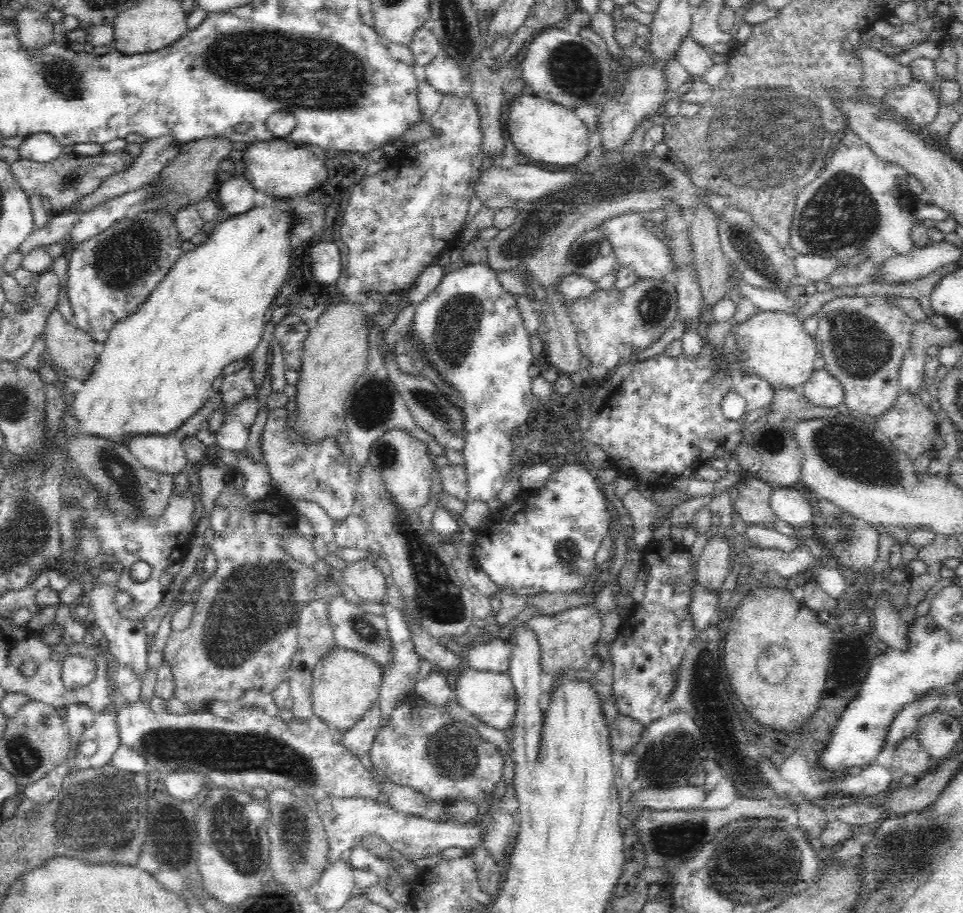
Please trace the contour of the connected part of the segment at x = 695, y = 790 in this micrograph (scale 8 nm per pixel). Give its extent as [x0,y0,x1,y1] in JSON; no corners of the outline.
[631,783,706,811]

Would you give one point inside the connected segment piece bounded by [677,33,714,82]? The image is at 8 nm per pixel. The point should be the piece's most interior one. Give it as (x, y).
(694, 58)

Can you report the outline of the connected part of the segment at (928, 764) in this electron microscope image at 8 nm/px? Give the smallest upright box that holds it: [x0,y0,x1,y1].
[892,736,933,778]

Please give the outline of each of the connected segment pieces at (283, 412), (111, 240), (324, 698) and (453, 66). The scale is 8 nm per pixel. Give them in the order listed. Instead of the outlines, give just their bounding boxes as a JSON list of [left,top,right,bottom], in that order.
[[259,407,356,523],[67,209,184,343],[312,645,383,732],[425,50,470,97]]

